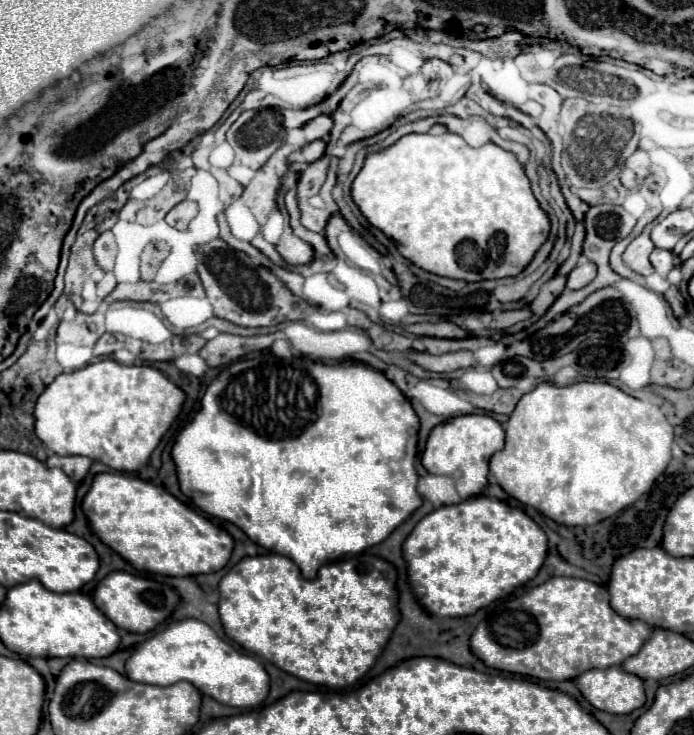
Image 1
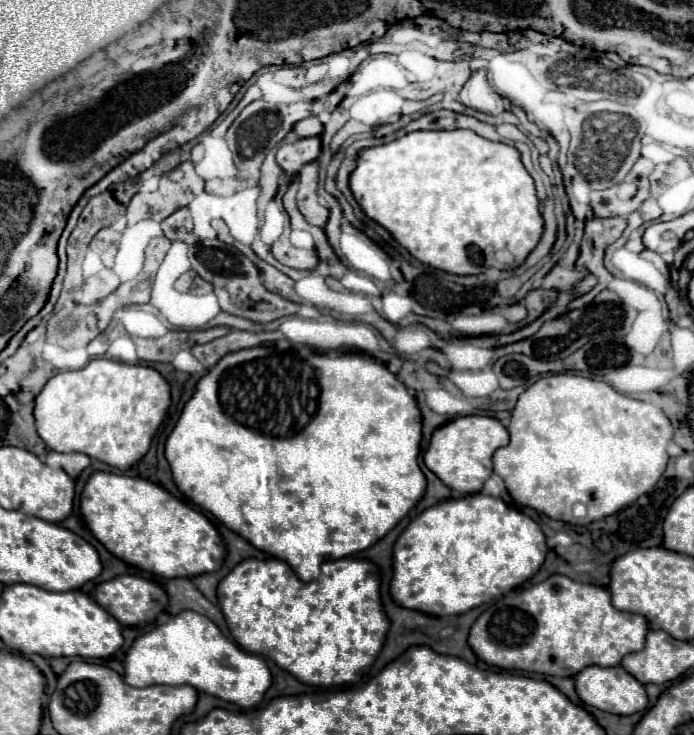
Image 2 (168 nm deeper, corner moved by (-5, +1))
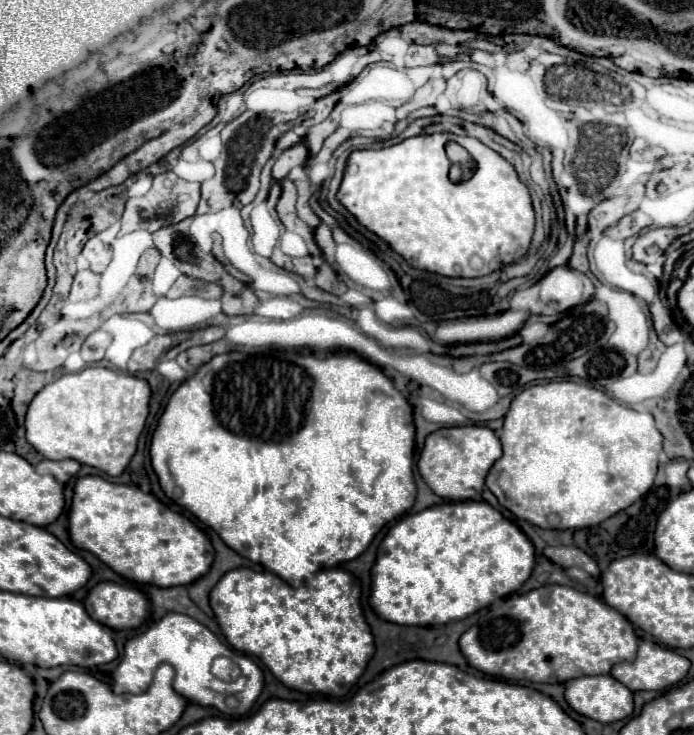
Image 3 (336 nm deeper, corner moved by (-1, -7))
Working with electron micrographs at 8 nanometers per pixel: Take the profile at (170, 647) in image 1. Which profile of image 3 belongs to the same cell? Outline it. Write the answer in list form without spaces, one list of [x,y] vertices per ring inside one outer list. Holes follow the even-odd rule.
[[[167,613],[159,623],[147,629],[141,635],[131,637],[125,643],[125,653],[117,669],[113,671],[113,693],[143,693],[153,683],[153,675],[161,663],[171,663],[175,669],[173,689],[183,695],[187,701],[193,701],[203,707],[215,707],[225,715],[241,717],[245,715],[263,689],[261,669],[245,655],[223,645],[205,625],[197,623],[183,613]],[[215,657],[229,657],[241,669],[241,675],[235,681],[221,681],[211,673],[211,663]]]

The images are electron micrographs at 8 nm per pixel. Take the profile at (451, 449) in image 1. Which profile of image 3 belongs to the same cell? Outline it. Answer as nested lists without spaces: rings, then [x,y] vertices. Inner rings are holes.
[[[445,427],[425,439],[425,447],[419,455],[417,467],[435,495],[451,501],[467,501],[483,491],[485,477],[499,457],[501,441],[489,427]]]

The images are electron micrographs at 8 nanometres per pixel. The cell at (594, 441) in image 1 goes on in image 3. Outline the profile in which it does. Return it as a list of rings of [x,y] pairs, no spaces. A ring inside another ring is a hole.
[[[553,381],[553,383],[545,383],[545,385],[533,385],[527,387],[525,391],[521,391],[513,401],[511,407],[505,415],[505,423],[503,429],[499,433],[499,439],[503,443],[503,457],[491,467],[485,485],[489,487],[489,491],[499,499],[499,503],[509,509],[515,517],[529,521],[531,525],[537,525],[541,529],[581,529],[581,527],[591,527],[591,525],[599,525],[601,521],[613,517],[613,513],[627,509],[633,501],[637,501],[637,497],[645,495],[655,479],[657,473],[657,463],[659,463],[659,453],[661,453],[661,445],[663,445],[663,435],[657,431],[653,415],[651,413],[639,413],[633,411],[625,405],[619,405],[617,401],[613,401],[609,395],[605,395],[599,389],[593,387],[585,387],[573,381]]]

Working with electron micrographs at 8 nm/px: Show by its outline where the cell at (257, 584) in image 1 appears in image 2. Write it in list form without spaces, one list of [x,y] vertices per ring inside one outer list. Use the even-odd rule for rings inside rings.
[[[345,557],[327,561],[321,567],[321,575],[311,583],[303,583],[281,559],[245,559],[219,583],[217,595],[233,639],[245,651],[271,659],[307,685],[355,684],[357,673],[375,661],[389,629],[389,617],[383,611],[379,595],[379,567],[367,559]]]

